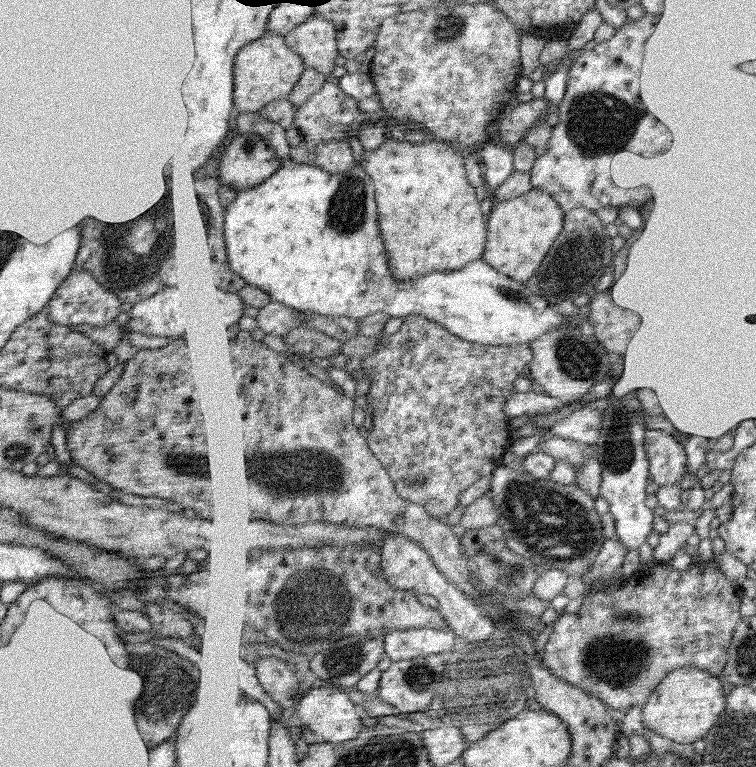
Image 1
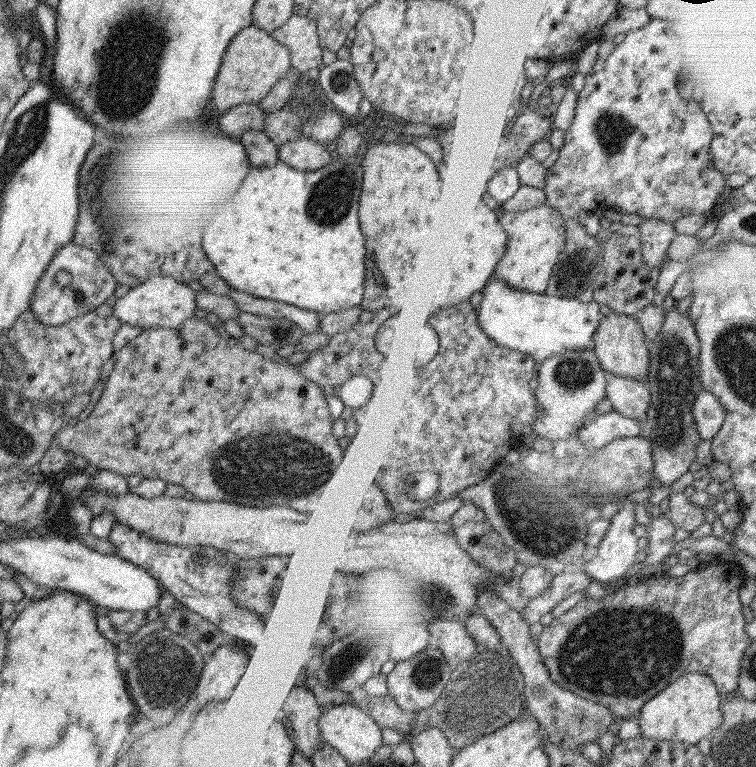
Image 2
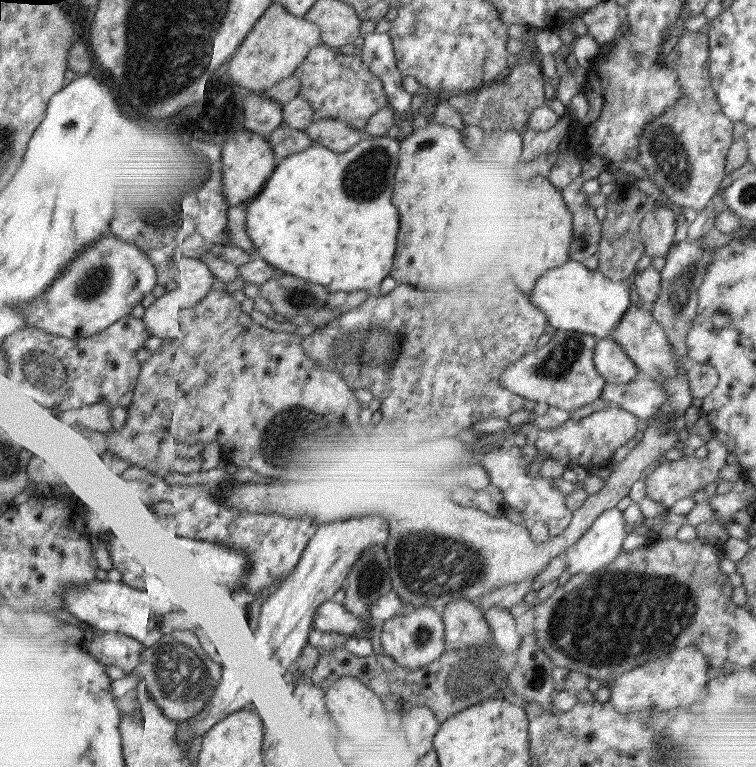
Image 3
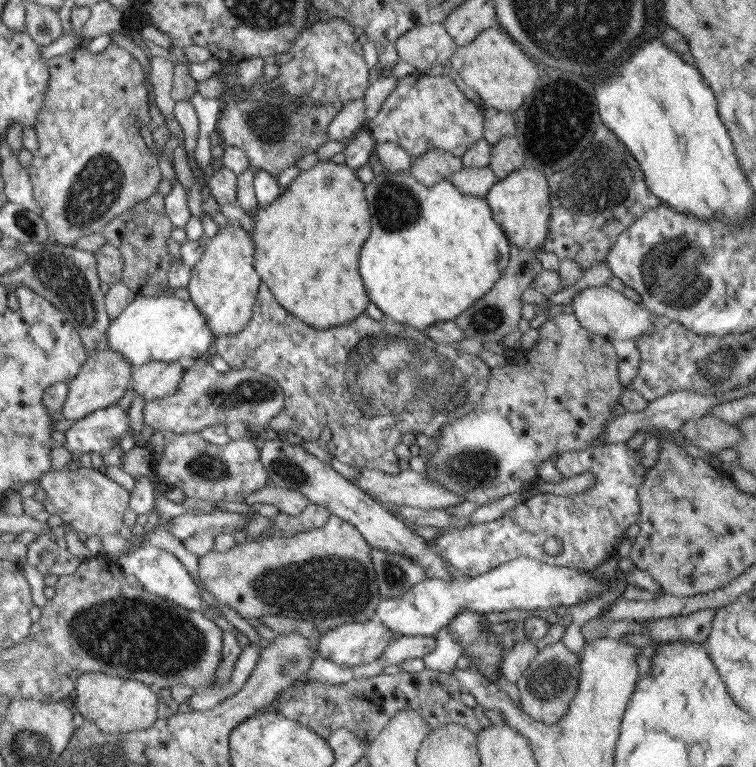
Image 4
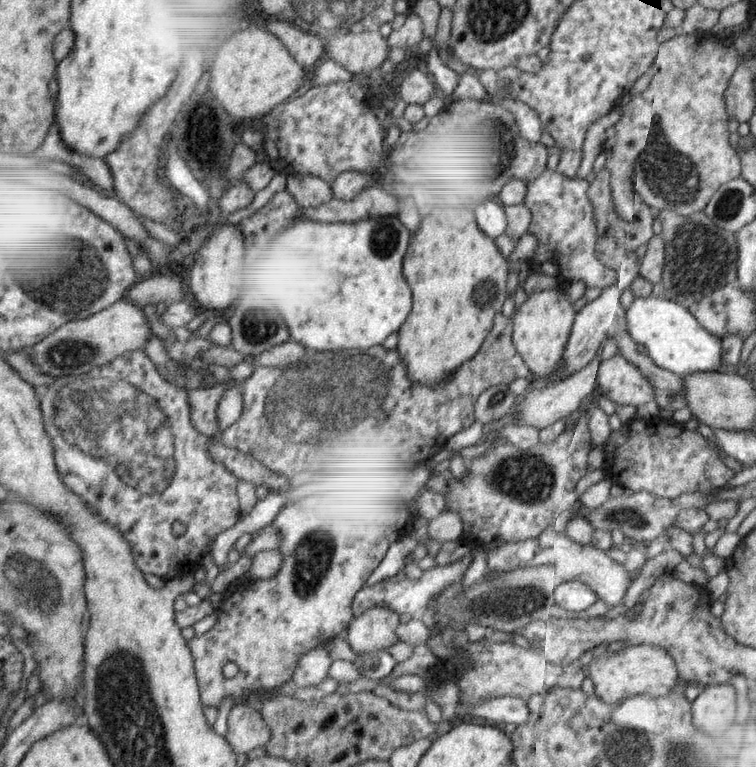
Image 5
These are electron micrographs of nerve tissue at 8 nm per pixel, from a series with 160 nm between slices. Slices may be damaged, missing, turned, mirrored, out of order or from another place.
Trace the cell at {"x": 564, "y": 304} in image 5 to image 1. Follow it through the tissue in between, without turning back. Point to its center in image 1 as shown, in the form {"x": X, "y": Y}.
{"x": 520, "y": 231}

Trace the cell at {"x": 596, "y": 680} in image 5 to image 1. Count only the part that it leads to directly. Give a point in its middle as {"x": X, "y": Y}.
{"x": 684, "y": 708}

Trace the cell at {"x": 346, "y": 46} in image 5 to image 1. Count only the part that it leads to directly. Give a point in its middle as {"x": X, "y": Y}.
{"x": 316, "y": 40}

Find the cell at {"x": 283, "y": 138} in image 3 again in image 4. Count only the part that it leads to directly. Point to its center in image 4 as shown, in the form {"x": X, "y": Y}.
{"x": 475, "y": 182}

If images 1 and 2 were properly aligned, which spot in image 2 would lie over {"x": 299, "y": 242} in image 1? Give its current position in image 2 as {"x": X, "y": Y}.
{"x": 274, "y": 237}

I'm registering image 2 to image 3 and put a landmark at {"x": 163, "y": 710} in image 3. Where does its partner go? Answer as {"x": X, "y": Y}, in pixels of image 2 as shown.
{"x": 153, "y": 710}

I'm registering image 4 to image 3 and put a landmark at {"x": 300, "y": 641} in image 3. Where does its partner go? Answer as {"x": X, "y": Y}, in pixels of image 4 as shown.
{"x": 470, "y": 668}

